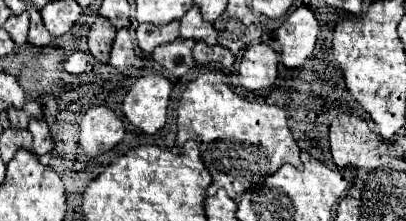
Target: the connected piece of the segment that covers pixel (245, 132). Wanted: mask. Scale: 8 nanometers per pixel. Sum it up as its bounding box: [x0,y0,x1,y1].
[178,73,300,201]

